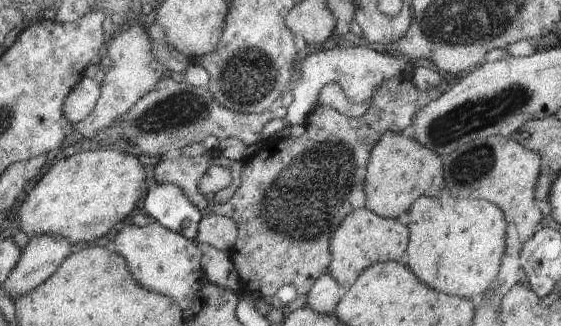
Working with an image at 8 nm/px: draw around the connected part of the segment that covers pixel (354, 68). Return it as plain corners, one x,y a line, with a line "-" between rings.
353,44
334,46
329,50
314,51
302,62
302,71
296,85
292,89
296,95
296,103
289,107
286,121
292,126
304,124
309,114
314,110
314,105
321,98
322,91
330,83
338,83
350,101
354,103
366,103
377,94
379,87
382,87
389,79
404,77
413,73
414,65
398,55
390,55
385,52
378,52
370,47

